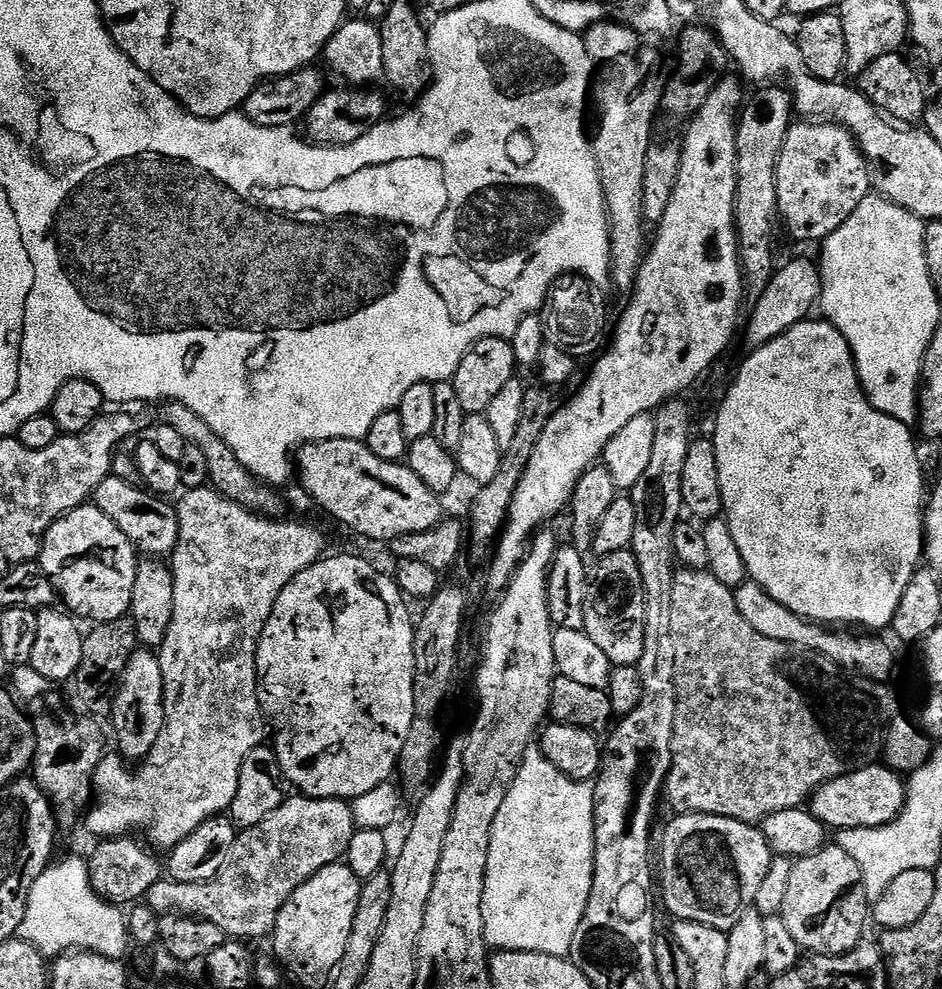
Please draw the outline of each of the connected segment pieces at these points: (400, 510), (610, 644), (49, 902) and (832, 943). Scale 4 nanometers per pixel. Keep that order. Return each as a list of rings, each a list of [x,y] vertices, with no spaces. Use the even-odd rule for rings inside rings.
[[[338,438],[305,444],[299,449],[294,464],[298,469],[298,480],[300,476],[300,484],[308,491],[309,498],[316,500],[317,506],[322,511],[329,512],[338,523],[345,524],[350,531],[357,532],[368,540],[391,542],[411,532],[430,530],[442,519],[441,497],[432,492],[430,486],[426,486],[422,478],[418,478],[418,474],[414,474],[414,470],[408,468],[407,463],[395,464],[378,458],[368,449],[364,440]]]
[[[631,550],[615,552],[599,557],[594,575],[588,585],[584,631],[599,646],[602,654],[610,658],[613,666],[622,664],[639,665],[642,646],[646,638],[646,594],[642,586],[642,570],[638,570],[638,558]]]
[[[72,856],[61,864],[53,863],[34,882],[18,936],[35,946],[45,958],[59,958],[79,950],[123,961],[130,937],[125,913],[120,912],[123,911],[117,905],[109,904],[92,889],[87,859]]]
[[[834,842],[819,848],[814,854],[799,857],[790,870],[790,887],[786,890],[782,917],[794,942],[805,953],[847,956],[849,952],[857,951],[861,947],[860,935],[864,932],[864,923],[870,920],[870,902],[864,896],[862,870],[858,870],[858,862],[854,862],[854,858],[850,858],[850,854],[846,854],[846,850]]]

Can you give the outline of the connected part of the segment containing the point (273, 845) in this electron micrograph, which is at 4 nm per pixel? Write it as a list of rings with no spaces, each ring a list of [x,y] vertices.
[[[292,794],[274,814],[269,814],[258,822],[258,826],[243,829],[237,835],[232,844],[230,854],[224,863],[224,871],[206,882],[174,882],[167,878],[161,878],[150,886],[146,897],[147,907],[157,914],[175,914],[177,916],[190,916],[194,920],[214,922],[228,935],[241,942],[253,942],[271,937],[274,926],[278,922],[278,914],[282,906],[318,870],[322,870],[331,864],[339,864],[347,857],[350,838],[358,831],[352,813],[351,803],[347,800],[335,800],[334,798],[318,798],[317,796],[305,796]]]

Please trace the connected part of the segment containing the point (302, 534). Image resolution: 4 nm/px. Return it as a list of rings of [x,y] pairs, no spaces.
[[[211,486],[189,488],[180,498],[180,504],[175,505],[180,523],[178,542],[170,557],[170,567],[174,574],[174,618],[170,618],[170,630],[166,630],[164,645],[158,650],[162,666],[162,682],[164,683],[164,729],[162,734],[158,734],[158,742],[154,742],[148,757],[143,762],[137,763],[135,767],[129,766],[124,757],[119,754],[105,755],[96,771],[94,803],[86,816],[88,828],[96,835],[96,838],[111,838],[145,832],[148,835],[146,837],[147,843],[156,850],[176,848],[178,842],[182,842],[190,834],[194,834],[194,830],[198,830],[198,826],[202,826],[202,822],[215,816],[223,816],[231,809],[234,794],[238,794],[238,778],[242,774],[242,762],[246,762],[246,754],[250,754],[250,750],[261,747],[265,743],[264,724],[266,728],[266,717],[260,706],[260,689],[256,686],[256,651],[260,635],[274,610],[274,602],[278,602],[278,594],[282,594],[282,590],[286,590],[288,583],[302,570],[318,563],[326,552],[324,532],[316,524],[307,524],[304,520],[288,521],[288,518],[260,516],[256,512],[228,500]]]

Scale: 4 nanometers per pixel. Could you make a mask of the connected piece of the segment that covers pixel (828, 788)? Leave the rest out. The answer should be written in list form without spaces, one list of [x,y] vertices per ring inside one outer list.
[[[873,762],[866,768],[856,768],[850,774],[834,778],[816,790],[810,801],[812,815],[829,829],[877,828],[888,824],[898,815],[904,805],[906,784],[901,773],[880,762]]]

